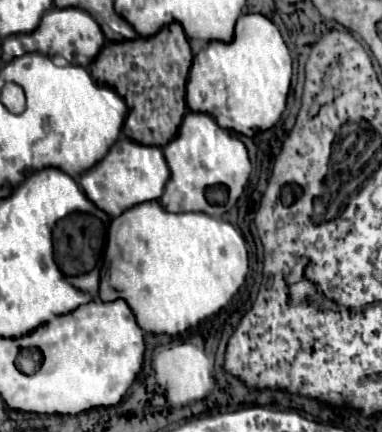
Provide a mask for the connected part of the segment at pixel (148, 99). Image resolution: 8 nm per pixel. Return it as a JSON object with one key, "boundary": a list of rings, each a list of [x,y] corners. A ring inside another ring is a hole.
{"boundary":[[[169,23],[149,39],[133,39],[131,43],[107,43],[91,63],[91,77],[123,95],[129,115],[125,135],[141,145],[165,147],[181,125],[185,113],[185,83],[193,61],[193,53],[185,31],[179,23]]]}

